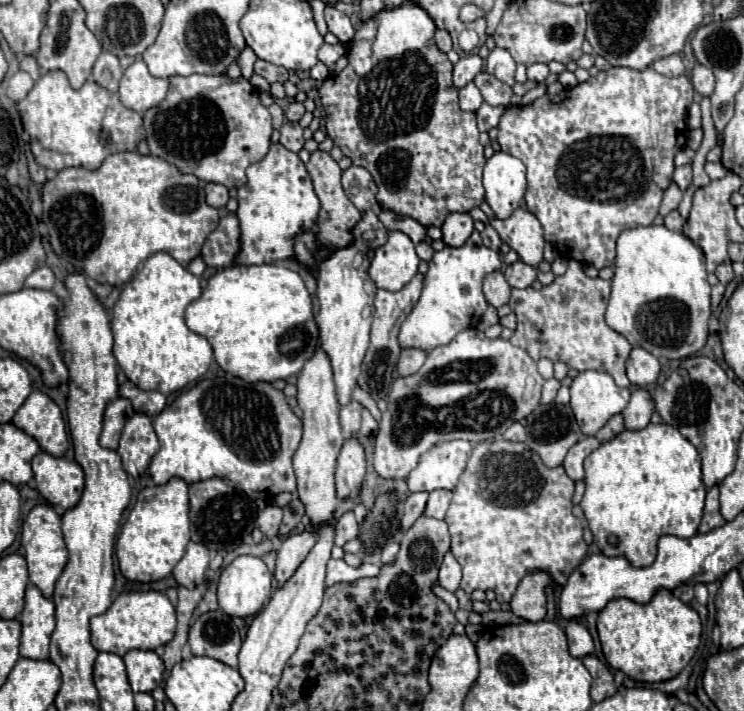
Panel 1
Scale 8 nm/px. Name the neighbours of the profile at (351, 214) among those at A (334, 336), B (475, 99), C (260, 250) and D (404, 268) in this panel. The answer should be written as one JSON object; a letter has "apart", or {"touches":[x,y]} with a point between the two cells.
{"A":{"touches":[347,246]},"B":"apart","C":{"touches":[314,193]},"D":"apart"}

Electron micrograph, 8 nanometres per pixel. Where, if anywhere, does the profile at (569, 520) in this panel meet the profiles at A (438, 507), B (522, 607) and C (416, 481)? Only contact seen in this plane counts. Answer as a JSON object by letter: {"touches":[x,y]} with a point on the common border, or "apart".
{"A":{"touches":[449,504]},"B":{"touches":[530,571]},"C":{"touches":[465,467]}}

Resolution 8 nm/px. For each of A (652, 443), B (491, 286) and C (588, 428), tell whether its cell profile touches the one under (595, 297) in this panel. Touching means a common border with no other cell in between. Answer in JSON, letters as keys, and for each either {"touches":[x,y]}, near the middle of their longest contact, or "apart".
{"A":"apart","B":{"touches":[510,296]},"C":{"touches":[609,375]}}

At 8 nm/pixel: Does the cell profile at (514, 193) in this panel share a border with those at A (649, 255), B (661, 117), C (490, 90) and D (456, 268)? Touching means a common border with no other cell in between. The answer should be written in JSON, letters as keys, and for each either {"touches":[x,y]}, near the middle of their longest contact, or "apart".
{"A":"apart","B":{"touches":[525,172]},"C":"apart","D":"apart"}

